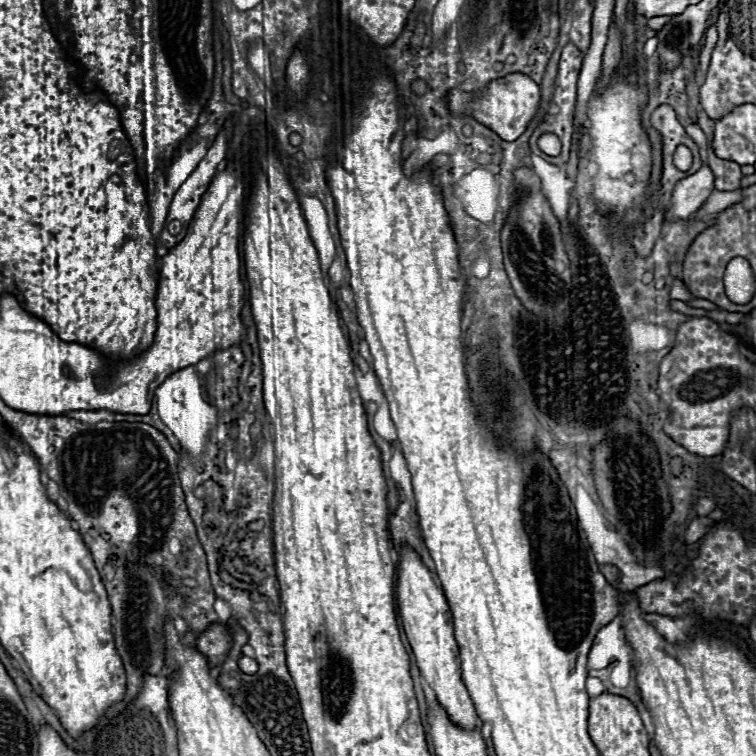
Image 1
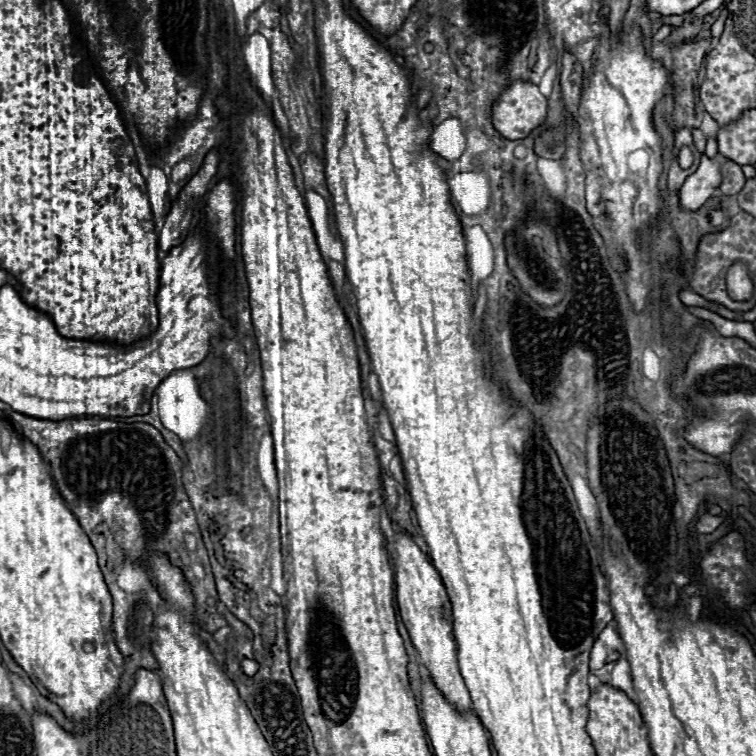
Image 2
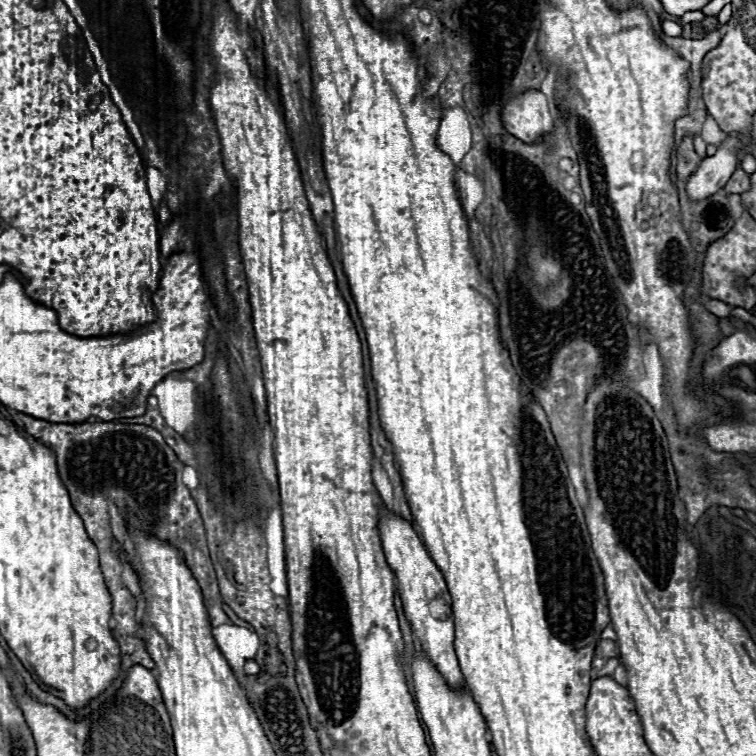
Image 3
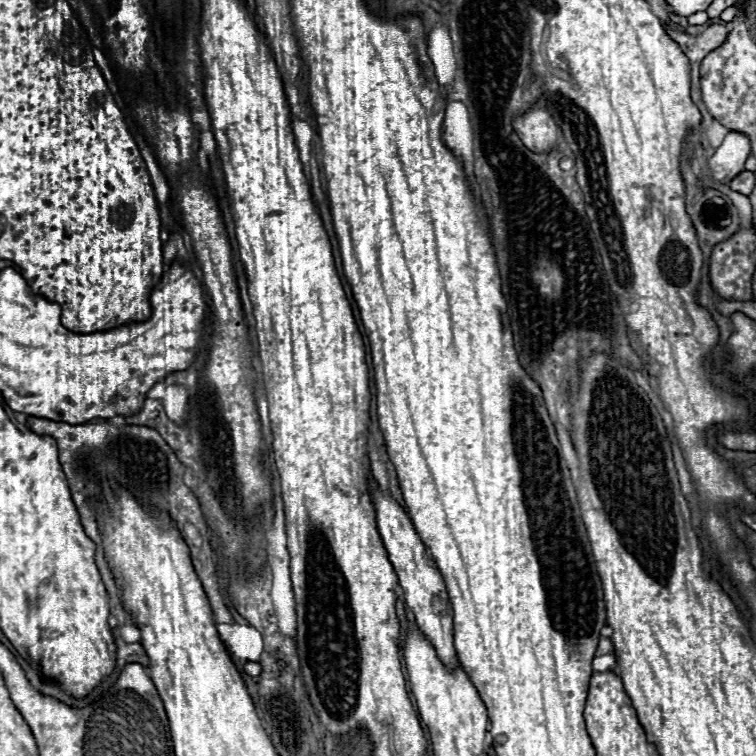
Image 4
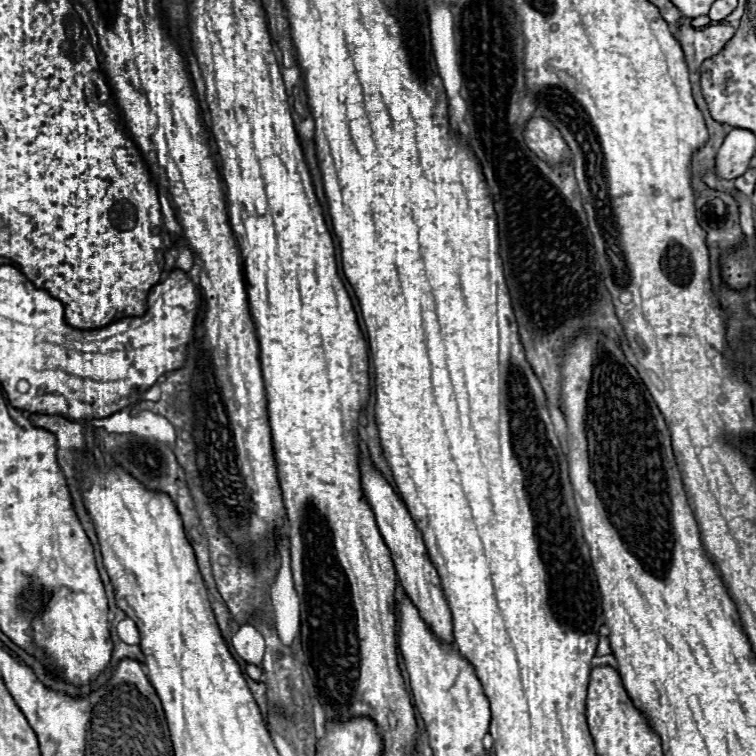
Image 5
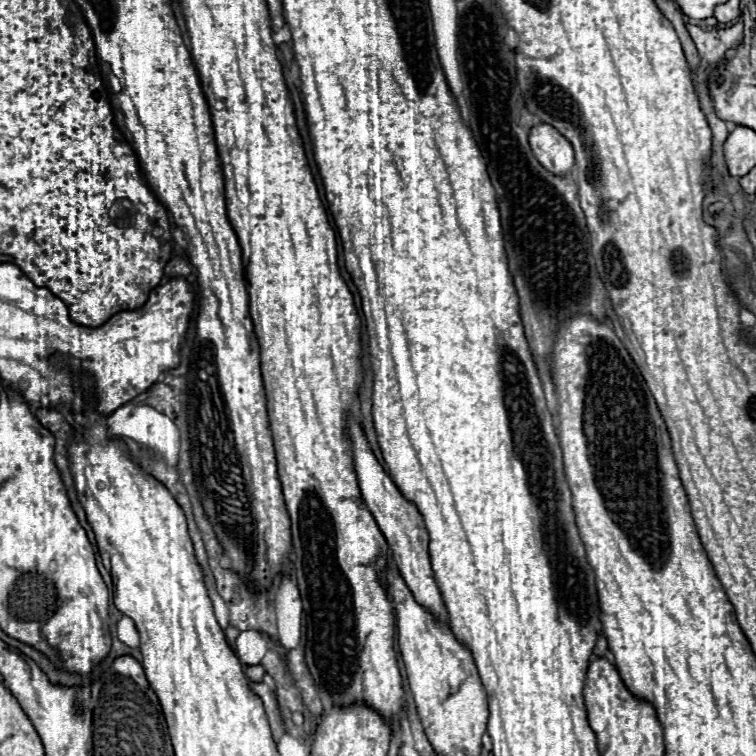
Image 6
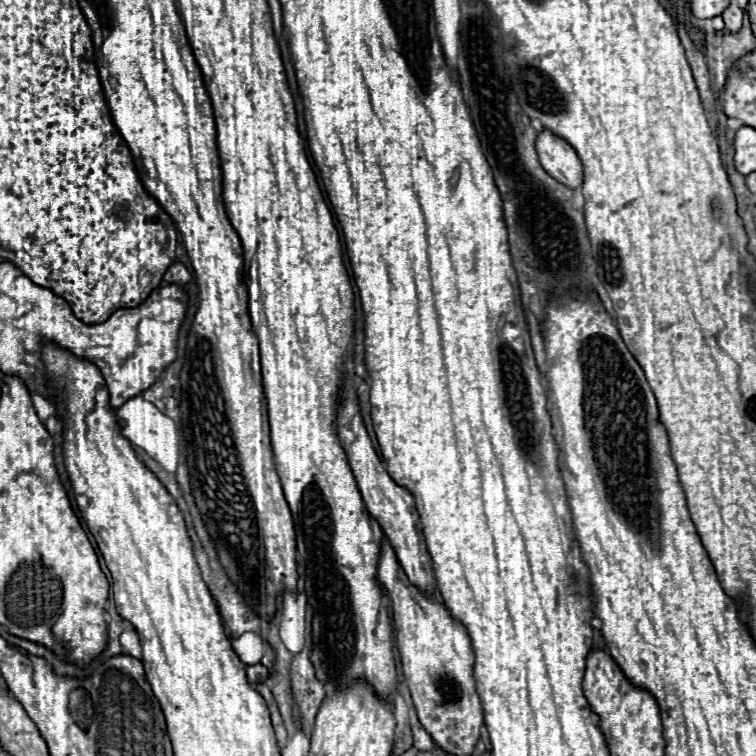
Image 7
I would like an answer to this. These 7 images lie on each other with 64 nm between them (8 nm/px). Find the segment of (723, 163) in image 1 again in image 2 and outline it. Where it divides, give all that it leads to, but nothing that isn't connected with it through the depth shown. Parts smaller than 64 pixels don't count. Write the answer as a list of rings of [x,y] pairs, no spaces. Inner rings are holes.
[[[736,162],[724,164],[724,180],[720,184],[720,192],[726,196],[732,196],[732,194],[738,194],[744,188],[744,184],[746,184],[746,176],[742,174],[740,164]]]

